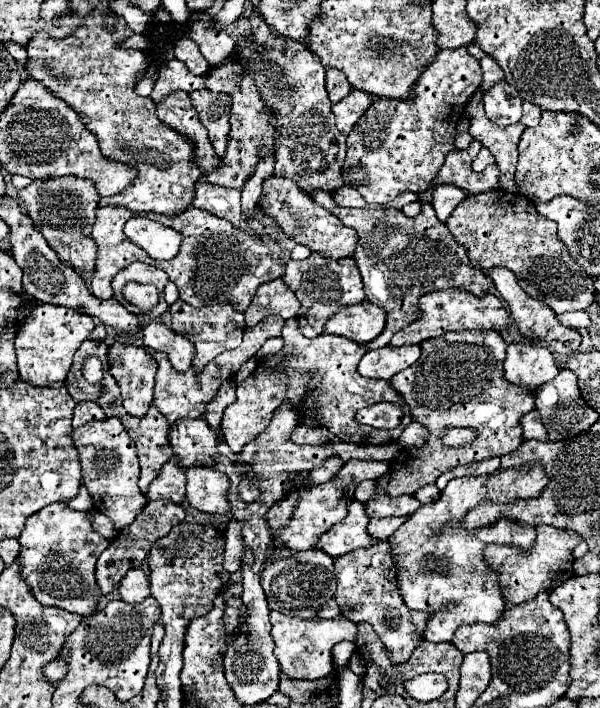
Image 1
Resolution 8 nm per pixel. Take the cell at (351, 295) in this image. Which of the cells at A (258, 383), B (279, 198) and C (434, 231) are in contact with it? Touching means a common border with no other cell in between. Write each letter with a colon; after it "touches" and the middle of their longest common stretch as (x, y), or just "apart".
A: touches (303, 334)
B: touches (330, 257)
C: touches (361, 277)

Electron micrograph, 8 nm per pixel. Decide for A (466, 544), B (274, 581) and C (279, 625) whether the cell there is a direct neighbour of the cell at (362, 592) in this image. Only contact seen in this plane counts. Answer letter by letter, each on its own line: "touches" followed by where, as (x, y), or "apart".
A: touches (401, 594)
B: touches (335, 577)
C: touches (347, 618)

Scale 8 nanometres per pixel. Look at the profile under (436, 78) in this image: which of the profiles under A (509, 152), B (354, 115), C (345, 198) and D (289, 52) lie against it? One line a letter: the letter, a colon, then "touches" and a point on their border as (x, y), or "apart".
A: touches (469, 99)
B: touches (362, 115)
C: touches (362, 195)
D: touches (345, 145)

